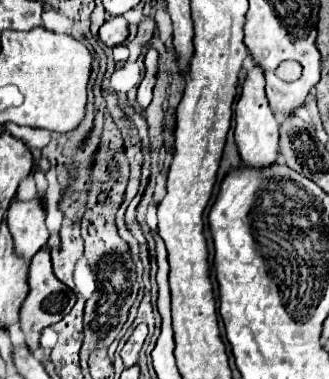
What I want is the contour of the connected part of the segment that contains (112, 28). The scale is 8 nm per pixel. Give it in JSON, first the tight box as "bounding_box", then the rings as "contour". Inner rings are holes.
{"bounding_box":[100,16,128,46],"contour":[[[114,16],[108,18],[102,26],[100,26],[100,40],[106,46],[118,46],[128,38],[128,22],[124,16]]]}

